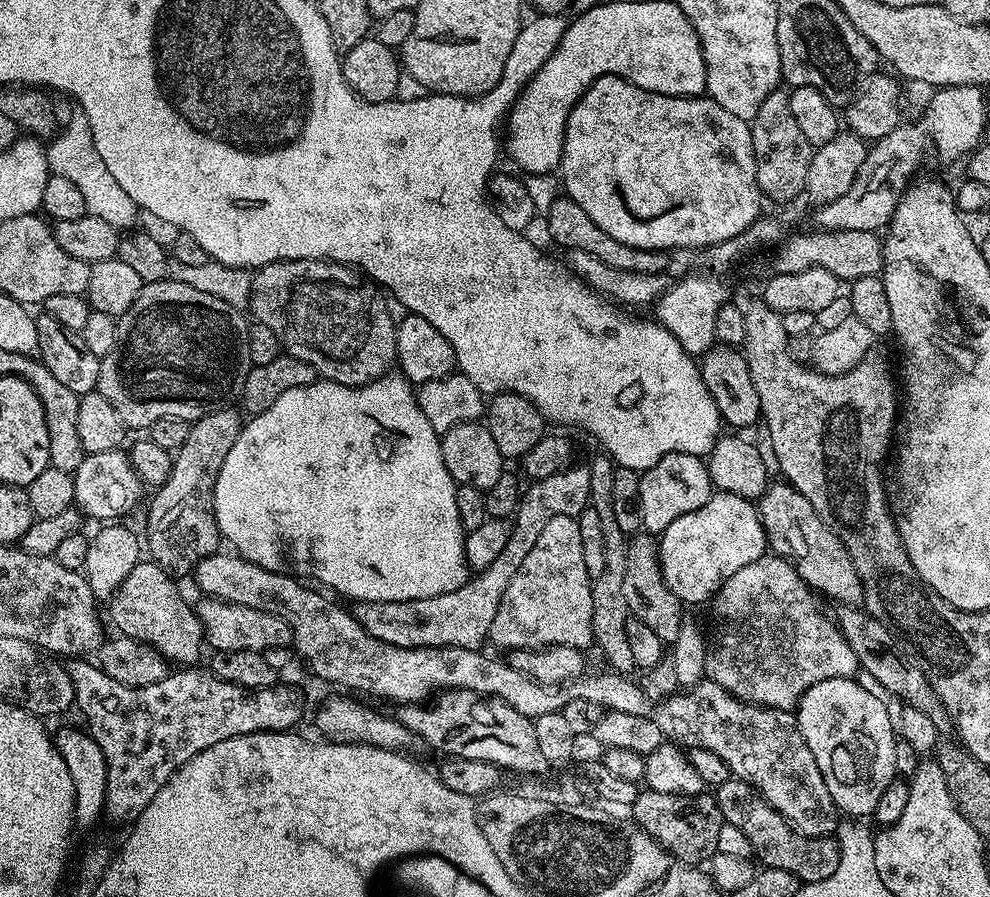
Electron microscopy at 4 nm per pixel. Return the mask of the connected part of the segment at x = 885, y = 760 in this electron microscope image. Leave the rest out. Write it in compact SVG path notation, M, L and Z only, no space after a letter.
M834 678L812 686L800 700L794 715L802 730L802 738L806 738L806 746L810 746L810 754L814 754L814 762L818 762L818 770L822 770L826 790L830 790L830 798L837 809L852 818L871 817L878 806L878 798L882 798L882 790L886 790L896 776L894 750L898 733L891 729L886 706L864 690L856 679Z

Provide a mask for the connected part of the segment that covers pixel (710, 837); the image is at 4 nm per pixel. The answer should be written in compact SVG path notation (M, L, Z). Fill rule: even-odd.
M646 788L637 793L635 802L630 806L631 819L637 827L659 841L679 863L703 865L717 851L719 831L725 823L721 810L718 809L715 797L706 792L693 797L685 810L679 810L680 804L682 800L679 796L662 795L660 791Z

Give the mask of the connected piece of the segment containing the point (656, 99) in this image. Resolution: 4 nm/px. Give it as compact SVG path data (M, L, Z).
M603 76L595 80L570 110L568 125L564 131L564 145L562 146L558 176L562 181L562 188L567 199L578 202L578 206L582 206L582 210L586 210L590 222L594 222L594 226L598 226L598 230L606 230L606 234L610 234L610 238L614 238L614 242L622 242L626 246L634 246L651 252L668 254L671 253L671 248L708 248L708 250L712 250L716 245L742 234L762 216L762 212L760 212L762 193L756 177L756 155L749 121L722 110L722 106L718 106L718 102L704 96L658 94L650 90L642 90L620 76Z

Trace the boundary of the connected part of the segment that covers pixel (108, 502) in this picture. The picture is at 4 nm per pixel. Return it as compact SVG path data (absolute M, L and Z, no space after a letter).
M115 448L101 452L89 452L82 458L82 466L71 473L74 484L75 507L85 517L99 522L120 522L127 512L136 508L140 495L146 492L145 485L140 482L140 474L136 470L127 451Z

